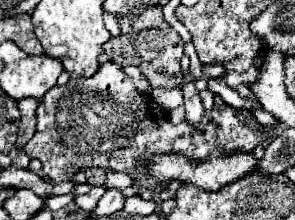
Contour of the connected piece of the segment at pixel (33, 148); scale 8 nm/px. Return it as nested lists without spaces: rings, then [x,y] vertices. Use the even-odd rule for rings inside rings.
[[[112,62],[100,64],[90,78],[70,78],[64,86],[50,88],[36,110],[36,134],[24,146],[30,158],[42,162],[42,172],[52,182],[72,180],[82,168],[110,168],[126,172],[138,186],[158,188],[160,182],[152,180],[146,170],[146,162],[156,154],[180,154],[188,160],[204,160],[208,152],[252,152],[258,144],[268,140],[272,130],[252,132],[238,118],[234,108],[218,112],[216,108],[204,116],[200,128],[188,128],[188,122],[172,126],[168,116],[156,106],[146,102],[130,76]]]

